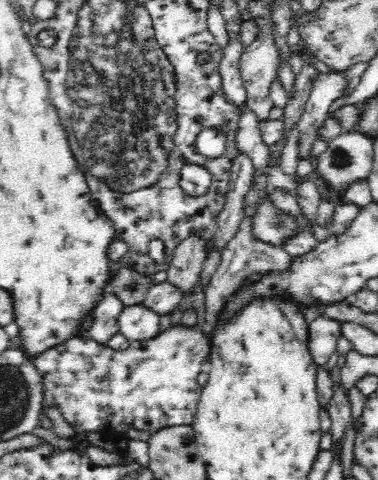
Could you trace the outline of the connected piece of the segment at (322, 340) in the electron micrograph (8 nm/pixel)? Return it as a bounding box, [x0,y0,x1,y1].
[309,318,343,366]

